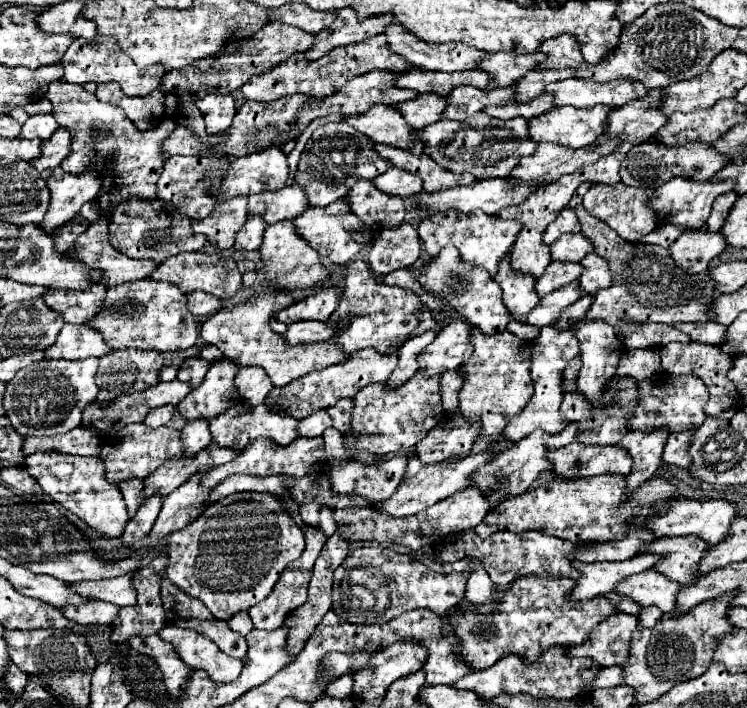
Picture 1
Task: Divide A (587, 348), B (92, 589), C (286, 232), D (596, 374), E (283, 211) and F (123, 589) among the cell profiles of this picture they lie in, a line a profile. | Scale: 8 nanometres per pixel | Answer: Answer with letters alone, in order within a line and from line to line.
A D
B F
C
E

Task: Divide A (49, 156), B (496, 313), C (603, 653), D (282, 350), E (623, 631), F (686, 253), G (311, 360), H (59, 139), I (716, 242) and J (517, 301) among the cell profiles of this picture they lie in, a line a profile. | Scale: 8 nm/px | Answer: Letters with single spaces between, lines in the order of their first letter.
A H
B
C E
D G
F I
J

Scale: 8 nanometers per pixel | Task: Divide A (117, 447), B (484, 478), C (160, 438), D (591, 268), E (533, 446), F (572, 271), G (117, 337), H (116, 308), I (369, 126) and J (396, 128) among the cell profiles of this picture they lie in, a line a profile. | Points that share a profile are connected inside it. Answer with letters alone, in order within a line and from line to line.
A C
B E
D
F
G H
I J

